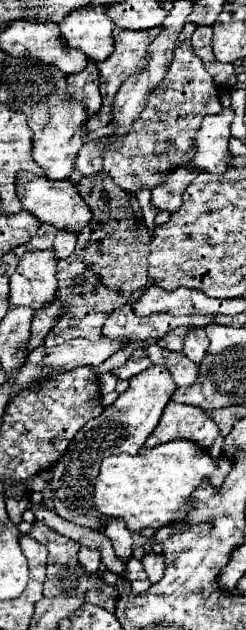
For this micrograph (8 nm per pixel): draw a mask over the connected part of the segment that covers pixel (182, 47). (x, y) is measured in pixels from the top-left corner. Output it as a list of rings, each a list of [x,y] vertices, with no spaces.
[[[186,24],[174,46],[172,62],[166,70],[164,80],[150,92],[148,102],[134,122],[134,128],[126,138],[118,140],[114,146],[104,150],[104,174],[108,174],[122,190],[138,194],[140,190],[152,190],[164,182],[174,168],[188,166],[194,158],[194,136],[200,128],[202,116],[218,114],[222,110],[218,86],[212,82],[210,74],[204,70],[202,60],[192,50],[192,34],[198,26]]]

